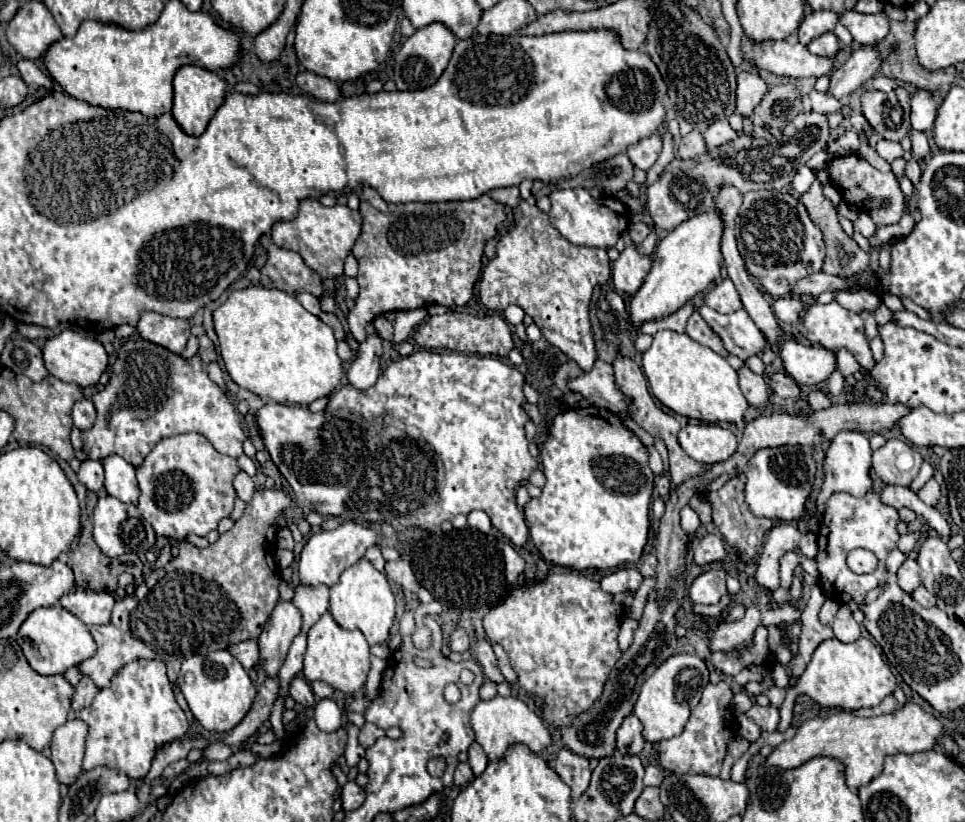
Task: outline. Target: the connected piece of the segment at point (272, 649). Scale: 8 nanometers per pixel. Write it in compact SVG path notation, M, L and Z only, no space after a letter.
M278 602L258 638L260 664L266 676L274 678L288 654L294 636L300 634L302 616L292 602Z

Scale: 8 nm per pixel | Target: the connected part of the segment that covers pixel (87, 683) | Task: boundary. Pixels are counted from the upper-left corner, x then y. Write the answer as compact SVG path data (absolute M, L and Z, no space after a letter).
M82 676L80 684L76 686L74 696L72 696L72 710L82 710L82 708L90 706L96 692L98 692L98 688L94 686L94 682L88 676Z

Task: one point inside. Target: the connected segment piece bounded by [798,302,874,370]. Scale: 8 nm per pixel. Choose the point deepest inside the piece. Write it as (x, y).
(829, 325)

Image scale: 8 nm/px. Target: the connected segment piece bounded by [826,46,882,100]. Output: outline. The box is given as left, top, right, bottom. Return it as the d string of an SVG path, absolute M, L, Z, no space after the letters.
M862 46L860 50L852 52L848 62L830 76L830 88L826 90L826 96L832 96L836 100L850 96L854 90L864 86L876 74L880 64L882 64L882 60L880 60L876 48Z

